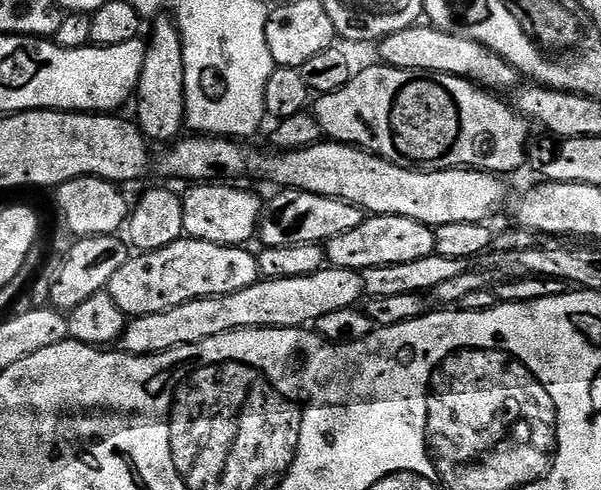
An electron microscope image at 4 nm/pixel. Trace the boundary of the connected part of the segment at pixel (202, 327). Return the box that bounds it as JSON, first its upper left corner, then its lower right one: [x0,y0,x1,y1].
[121,266,364,354]

